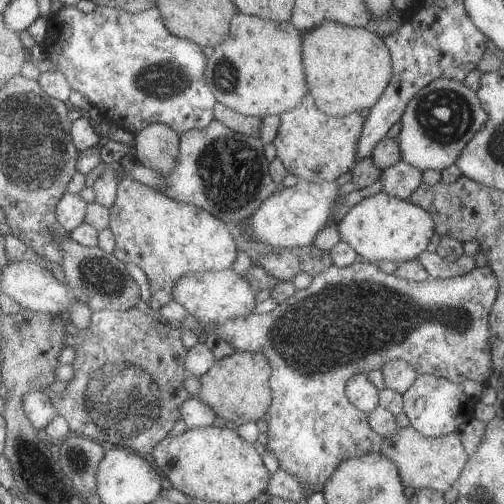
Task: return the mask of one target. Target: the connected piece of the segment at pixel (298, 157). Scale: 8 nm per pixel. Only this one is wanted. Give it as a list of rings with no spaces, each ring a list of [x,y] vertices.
[[[309,93],[297,108],[280,117],[282,123],[274,143],[278,148],[278,157],[285,163],[289,174],[296,175],[299,180],[322,183],[335,181],[341,174],[352,172],[355,168],[359,139],[366,125],[361,112],[332,117],[317,106],[315,97]]]

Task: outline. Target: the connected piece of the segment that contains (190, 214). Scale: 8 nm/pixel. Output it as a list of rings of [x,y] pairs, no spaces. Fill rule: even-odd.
[[[127,175],[118,184],[118,199],[110,208],[112,216],[110,229],[116,236],[115,254],[124,262],[138,266],[146,275],[151,286],[151,298],[146,303],[154,310],[162,310],[165,304],[174,300],[174,286],[183,276],[192,272],[222,271],[231,269],[238,257],[238,242],[232,233],[232,226],[217,218],[208,210],[193,203],[177,199],[154,190]]]

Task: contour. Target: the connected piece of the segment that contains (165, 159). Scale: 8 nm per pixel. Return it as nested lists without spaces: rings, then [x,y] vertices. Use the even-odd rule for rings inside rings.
[[[155,123],[134,136],[133,145],[139,164],[155,170],[163,178],[168,177],[180,159],[180,134],[168,124]]]

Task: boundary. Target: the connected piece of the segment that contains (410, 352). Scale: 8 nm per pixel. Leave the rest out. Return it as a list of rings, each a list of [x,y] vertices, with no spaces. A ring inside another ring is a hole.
[[[359,260],[357,263],[348,267],[331,266],[323,274],[313,277],[311,284],[299,289],[295,296],[291,296],[285,302],[278,303],[277,306],[268,313],[252,314],[249,313],[244,317],[236,319],[229,319],[222,323],[217,323],[214,326],[214,332],[209,332],[209,328],[205,326],[198,318],[187,314],[181,320],[181,330],[191,330],[196,336],[201,336],[203,332],[206,334],[215,333],[217,336],[226,339],[227,342],[239,351],[251,351],[256,353],[263,353],[270,358],[272,364],[273,374],[271,377],[271,386],[274,390],[274,404],[271,405],[268,414],[263,419],[267,422],[268,441],[265,444],[266,450],[271,452],[279,462],[279,468],[289,471],[293,476],[296,476],[301,484],[306,487],[307,491],[317,492],[323,491],[326,482],[330,480],[333,473],[338,469],[338,466],[349,460],[350,458],[362,457],[369,453],[381,453],[385,439],[383,435],[377,434],[370,423],[370,415],[363,410],[359,410],[354,403],[350,401],[347,396],[347,385],[351,377],[359,373],[370,373],[382,369],[387,362],[393,359],[403,359],[412,364],[419,375],[435,375],[438,377],[445,377],[451,379],[453,382],[463,384],[465,381],[477,381],[478,383],[489,385],[491,375],[494,373],[494,366],[492,363],[492,350],[490,345],[491,327],[490,314],[494,309],[495,303],[498,300],[498,292],[500,289],[500,282],[496,272],[487,265],[485,267],[477,267],[470,273],[460,277],[453,277],[450,279],[431,279],[425,282],[413,282],[399,278],[395,274],[387,274],[381,271],[377,263],[372,263],[367,260]]]

